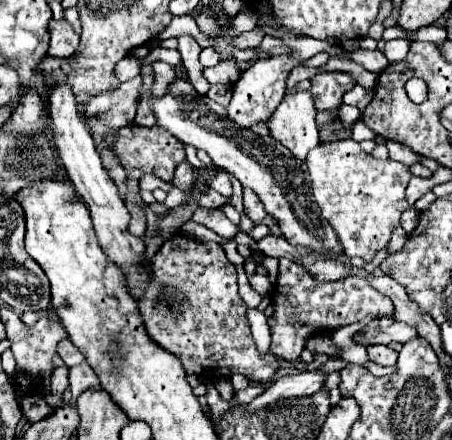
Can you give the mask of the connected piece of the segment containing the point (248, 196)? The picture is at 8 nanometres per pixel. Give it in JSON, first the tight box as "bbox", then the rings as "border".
{"bbox":[244,187,266,223],"border":[[[244,187],[244,213],[254,221],[260,223],[266,217],[264,205],[258,201],[258,197],[252,193],[252,189]]]}

